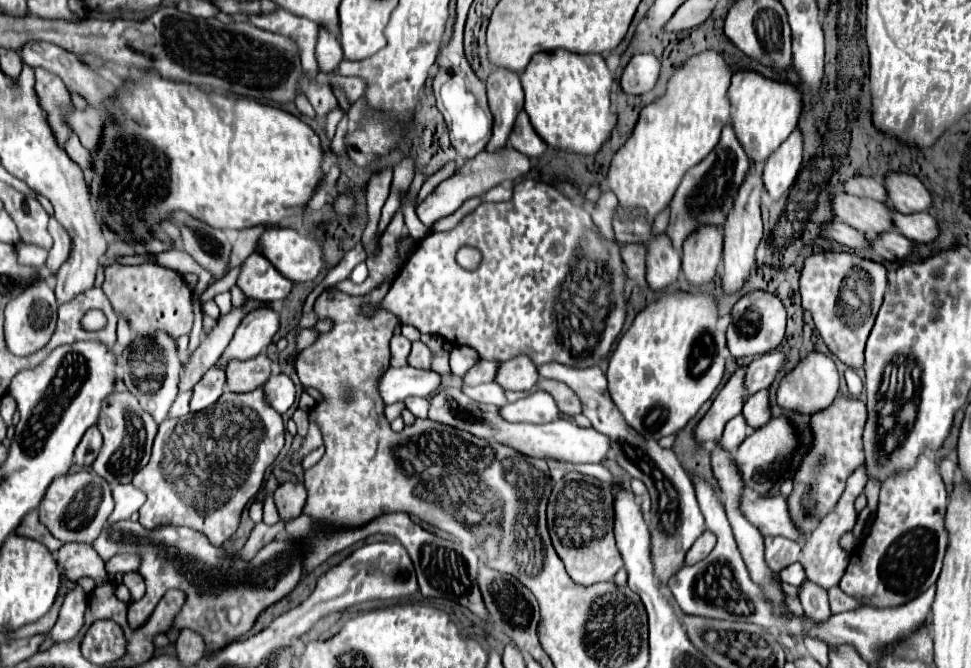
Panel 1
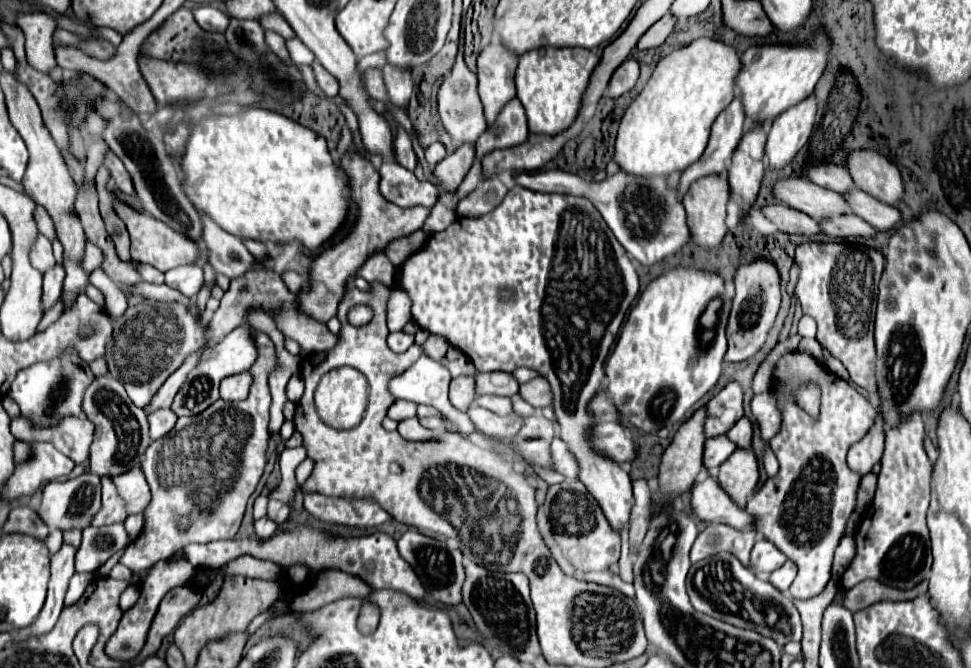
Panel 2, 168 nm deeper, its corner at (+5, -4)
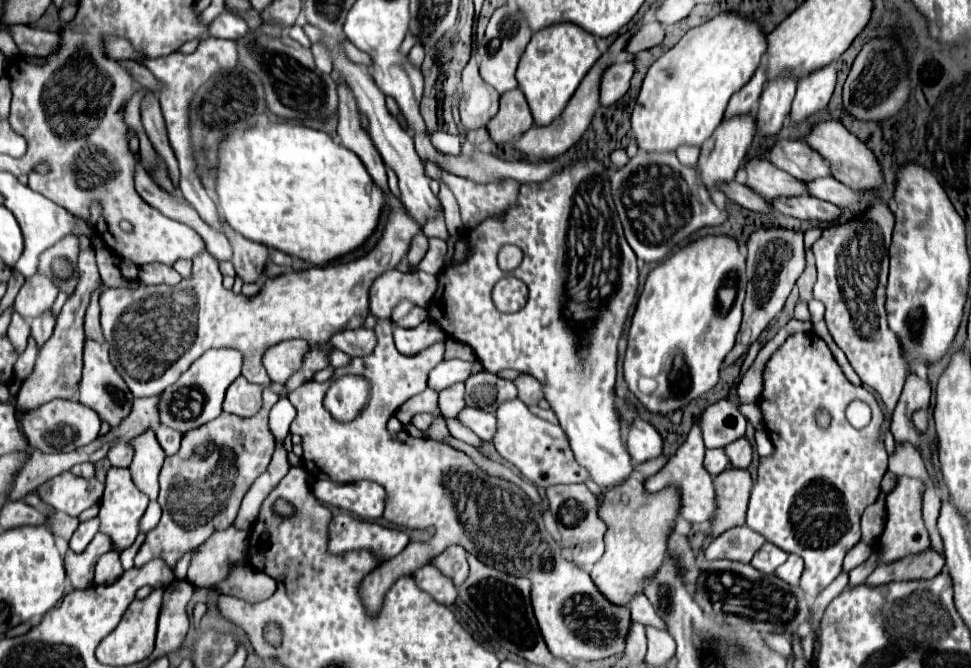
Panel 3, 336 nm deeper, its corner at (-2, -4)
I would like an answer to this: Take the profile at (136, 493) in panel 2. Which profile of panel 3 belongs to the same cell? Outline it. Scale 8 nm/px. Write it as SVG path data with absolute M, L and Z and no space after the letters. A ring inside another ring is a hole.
M146 430L144 434L130 440L130 446L134 450L134 462L130 466L132 478L140 490L144 490L150 500L158 498L158 474L162 468L162 462L166 458L160 442L156 440L154 430Z

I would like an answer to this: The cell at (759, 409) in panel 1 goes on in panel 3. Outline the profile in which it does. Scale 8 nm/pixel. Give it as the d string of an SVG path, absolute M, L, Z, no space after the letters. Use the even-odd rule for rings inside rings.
M740 438L740 440L732 442L732 444L728 444L724 448L724 452L726 452L730 464L736 466L736 468L742 468L744 470L752 462L752 446L750 446L750 442L746 438Z

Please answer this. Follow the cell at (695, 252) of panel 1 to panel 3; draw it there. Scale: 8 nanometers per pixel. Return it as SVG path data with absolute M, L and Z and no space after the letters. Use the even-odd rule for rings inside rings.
M742 114L736 118L724 118L720 122L720 126L716 128L716 132L702 144L700 148L700 160L698 160L698 170L700 176L704 180L704 184L708 186L710 192L716 192L716 182L720 180L732 180L740 168L740 162L744 160L752 138L756 134L756 118L754 114Z

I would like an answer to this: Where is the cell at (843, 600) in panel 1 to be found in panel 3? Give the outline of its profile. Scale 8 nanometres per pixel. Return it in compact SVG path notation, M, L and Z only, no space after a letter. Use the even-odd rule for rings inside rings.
M932 546L926 548L920 554L910 554L906 558L900 558L896 562L880 564L866 580L866 584L886 584L892 580L920 580L920 578L930 578L936 572L944 568L946 558L938 554Z

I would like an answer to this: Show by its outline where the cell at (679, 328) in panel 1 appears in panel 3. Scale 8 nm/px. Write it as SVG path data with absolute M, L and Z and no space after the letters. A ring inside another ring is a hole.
M704 236L688 246L674 252L668 260L664 260L660 266L650 270L642 294L636 304L636 312L632 316L632 326L628 332L628 350L624 360L624 378L628 382L628 388L636 394L636 398L656 414L672 414L678 408L684 408L690 400L706 394L710 388L716 386L720 366L724 356L732 350L734 338L740 328L742 320L742 302L744 302L744 290L746 290L746 256L740 250L736 238L732 236ZM728 280L736 280L738 296L730 310L726 314L720 312L718 304L718 290ZM646 376L656 382L656 390L650 394L640 392L638 380Z

